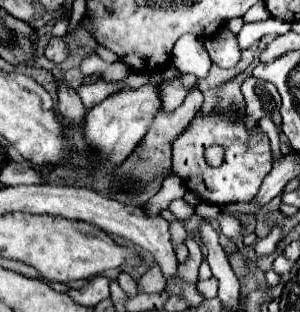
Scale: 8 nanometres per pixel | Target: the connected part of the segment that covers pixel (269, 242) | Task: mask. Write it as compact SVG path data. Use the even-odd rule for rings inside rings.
M274 226L272 232L256 244L256 252L258 252L258 256L272 254L274 248L276 248L276 244L278 244L282 238L284 238L284 230L282 230L282 226Z

